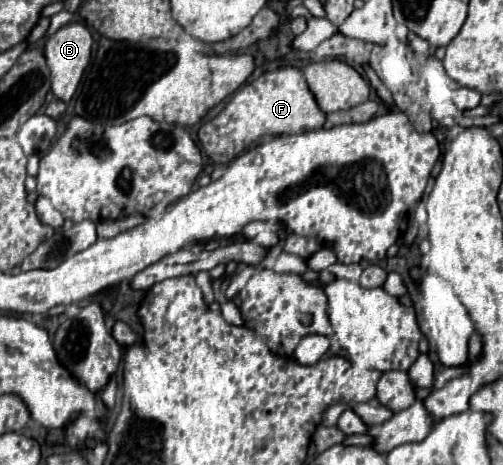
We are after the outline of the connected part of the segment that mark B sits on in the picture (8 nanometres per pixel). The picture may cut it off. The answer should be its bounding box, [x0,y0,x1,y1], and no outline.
[44,22,92,102]

